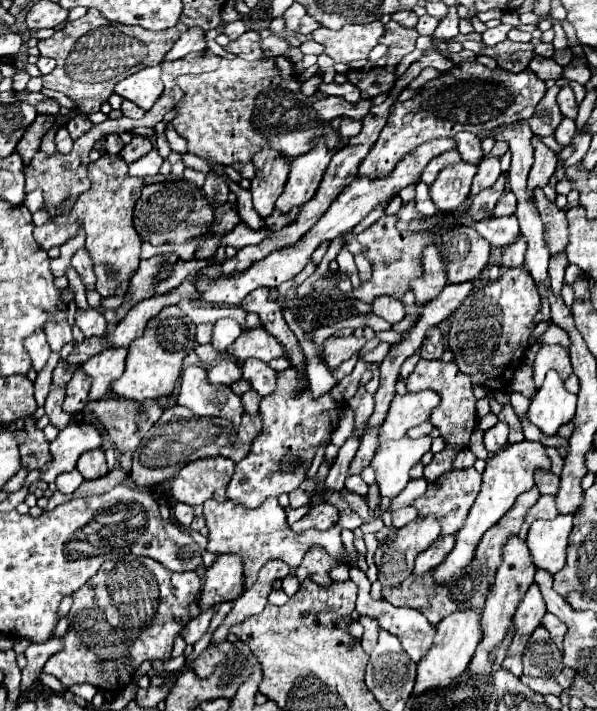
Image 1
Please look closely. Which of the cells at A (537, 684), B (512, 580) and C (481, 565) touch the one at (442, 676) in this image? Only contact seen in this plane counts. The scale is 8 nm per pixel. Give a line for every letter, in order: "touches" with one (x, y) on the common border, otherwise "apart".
A: apart
B: touches (477, 644)
C: touches (459, 610)

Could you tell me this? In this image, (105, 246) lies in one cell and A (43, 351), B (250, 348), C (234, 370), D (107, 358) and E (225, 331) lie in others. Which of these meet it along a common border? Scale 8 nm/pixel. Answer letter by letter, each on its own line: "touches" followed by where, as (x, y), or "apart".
A: apart
B: apart
C: apart
D: apart
E: apart

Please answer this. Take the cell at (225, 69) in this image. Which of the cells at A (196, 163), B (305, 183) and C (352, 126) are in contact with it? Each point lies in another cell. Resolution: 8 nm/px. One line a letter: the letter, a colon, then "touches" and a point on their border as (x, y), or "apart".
A: touches (200, 157)
B: touches (312, 145)
C: touches (351, 118)

